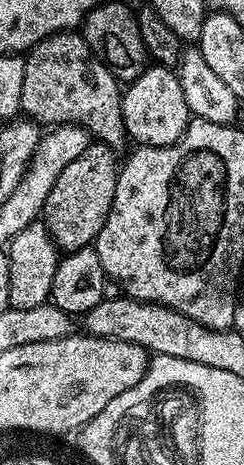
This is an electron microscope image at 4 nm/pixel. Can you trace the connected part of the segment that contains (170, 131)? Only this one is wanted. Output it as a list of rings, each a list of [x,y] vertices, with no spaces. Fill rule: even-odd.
[[[157,65],[147,66],[122,91],[122,116],[127,136],[135,144],[163,147],[174,143],[190,124],[192,114],[184,99],[184,91],[177,74],[171,68]]]

